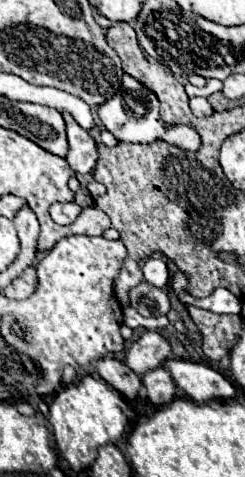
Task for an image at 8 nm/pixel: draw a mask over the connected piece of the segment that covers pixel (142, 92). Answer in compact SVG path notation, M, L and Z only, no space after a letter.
M123 74L123 84L119 88L119 92L107 100L105 104L99 106L99 118L101 122L105 124L105 128L121 142L139 142L139 144L147 144L147 142L153 142L153 140L167 140L183 150L189 150L189 152L195 152L199 148L199 134L191 134L191 132L185 132L183 126L175 126L175 128L165 128L161 118L159 118L159 100L157 96L147 88L143 86L139 80L135 80L133 76L129 74Z

